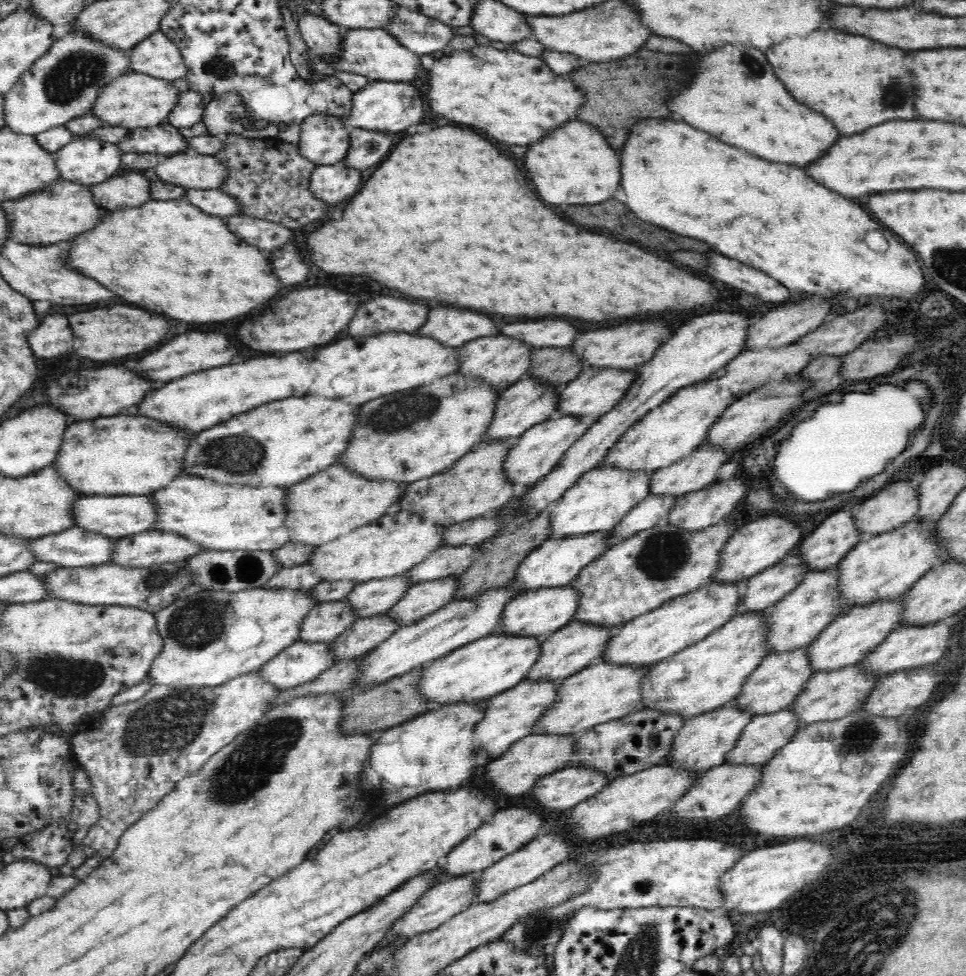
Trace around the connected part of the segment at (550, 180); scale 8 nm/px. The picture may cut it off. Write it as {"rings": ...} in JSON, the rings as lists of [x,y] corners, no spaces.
{"rings":[[[578,119],[554,132],[542,146],[532,146],[526,156],[530,180],[536,182],[542,200],[552,204],[598,204],[614,198],[622,184],[622,160],[608,144],[604,133]]]}

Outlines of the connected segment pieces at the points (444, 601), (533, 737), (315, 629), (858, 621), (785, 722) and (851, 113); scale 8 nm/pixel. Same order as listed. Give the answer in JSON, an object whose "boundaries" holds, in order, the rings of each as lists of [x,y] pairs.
{"boundaries":[[[[446,577],[412,585],[402,598],[398,598],[398,602],[382,613],[382,617],[386,617],[394,628],[413,625],[450,604],[455,583],[456,578]]],[[[530,734],[514,742],[509,750],[502,754],[496,761],[490,761],[484,772],[486,784],[492,788],[494,794],[504,798],[526,796],[530,788],[544,775],[552,774],[569,765],[574,748],[575,737],[544,737],[538,734]]],[[[344,601],[314,604],[298,622],[298,641],[330,643],[354,622]]],[[[899,600],[880,601],[878,604],[861,606],[836,617],[824,630],[819,631],[818,636],[805,648],[810,672],[833,673],[858,665],[866,654],[870,654],[891,633],[895,619],[898,618],[898,610]]],[[[788,708],[765,717],[751,718],[723,762],[763,767],[794,736],[797,729],[794,721]]],[[[832,28],[818,30],[810,38],[786,38],[786,42],[772,46],[764,54],[794,100],[830,118],[844,136],[858,134],[888,120],[918,118],[918,84],[914,70],[906,66],[908,54],[900,48]]]]}

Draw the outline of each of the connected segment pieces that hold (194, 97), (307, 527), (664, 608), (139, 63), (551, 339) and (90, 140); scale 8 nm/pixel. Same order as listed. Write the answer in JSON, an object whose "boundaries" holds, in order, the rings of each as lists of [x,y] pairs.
{"boundaries":[[[[190,88],[181,94],[181,104],[170,116],[169,124],[176,128],[192,128],[203,122],[206,107],[203,93]]],[[[332,464],[328,470],[318,472],[296,486],[290,486],[282,500],[283,512],[286,512],[283,538],[287,538],[289,544],[317,547],[377,521],[389,513],[403,492],[401,484],[383,483],[362,482],[362,478],[354,478],[354,474],[346,474],[342,466]]],[[[744,582],[736,585],[708,583],[620,625],[612,630],[610,638],[599,651],[603,664],[614,665],[614,668],[644,669],[700,642],[733,617],[742,586]]],[[[161,30],[133,48],[134,72],[169,80],[186,79],[189,66],[181,47]]],[[[548,318],[542,322],[518,322],[518,324],[504,324],[500,328],[500,334],[506,338],[526,345],[528,350],[541,348],[566,348],[578,336],[576,330],[568,322],[562,322],[558,318]]],[[[86,135],[76,137],[55,154],[64,179],[94,186],[118,176],[124,150],[118,144]]]]}

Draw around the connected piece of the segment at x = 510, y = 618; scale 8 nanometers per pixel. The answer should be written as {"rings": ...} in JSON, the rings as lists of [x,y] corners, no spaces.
{"rings":[[[570,585],[558,589],[538,589],[520,593],[502,606],[491,634],[500,637],[534,637],[539,643],[551,634],[567,626],[574,616],[575,594]]]}

